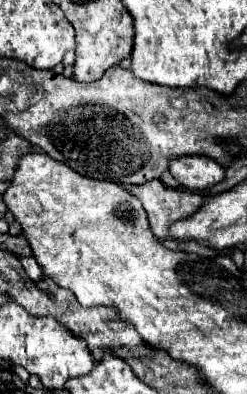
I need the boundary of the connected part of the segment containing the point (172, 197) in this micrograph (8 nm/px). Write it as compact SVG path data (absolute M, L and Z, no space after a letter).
M151 179L143 185L125 185L125 189L143 203L149 227L157 237L169 237L167 223L189 217L203 205L199 193L165 187L159 179Z

